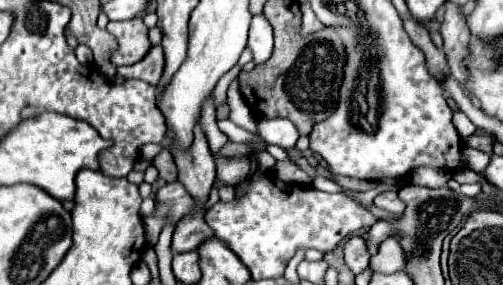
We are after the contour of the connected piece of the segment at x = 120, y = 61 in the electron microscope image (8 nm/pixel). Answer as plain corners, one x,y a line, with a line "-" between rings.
124,20
108,22
108,32
118,40
118,50
110,54
114,66
128,66
146,56
150,50
148,28
142,20

